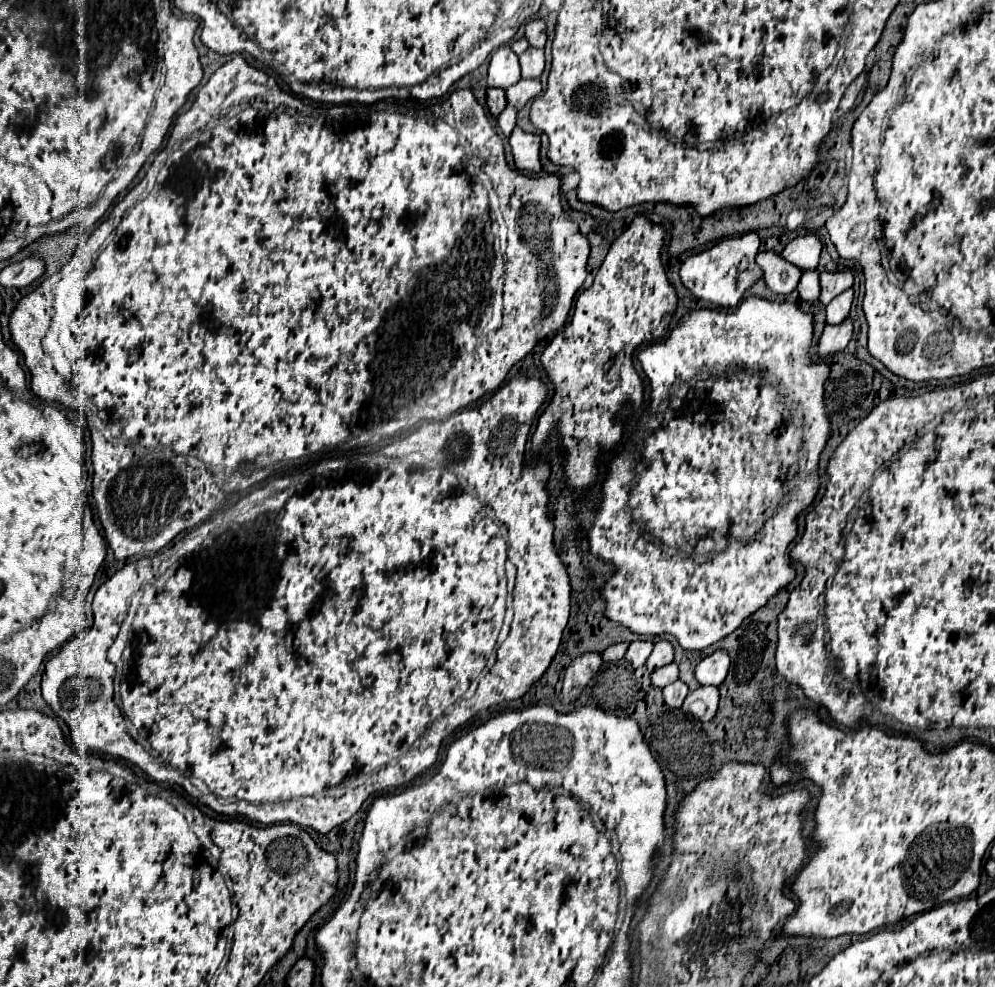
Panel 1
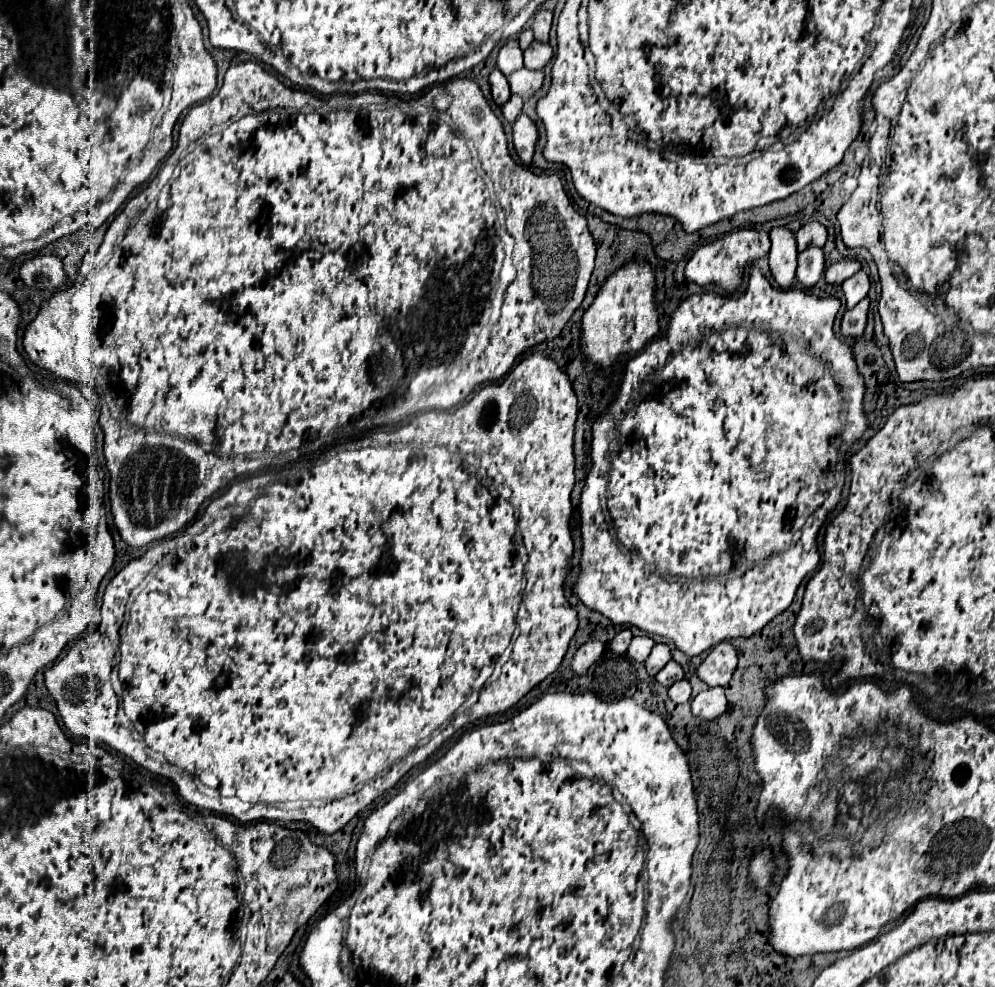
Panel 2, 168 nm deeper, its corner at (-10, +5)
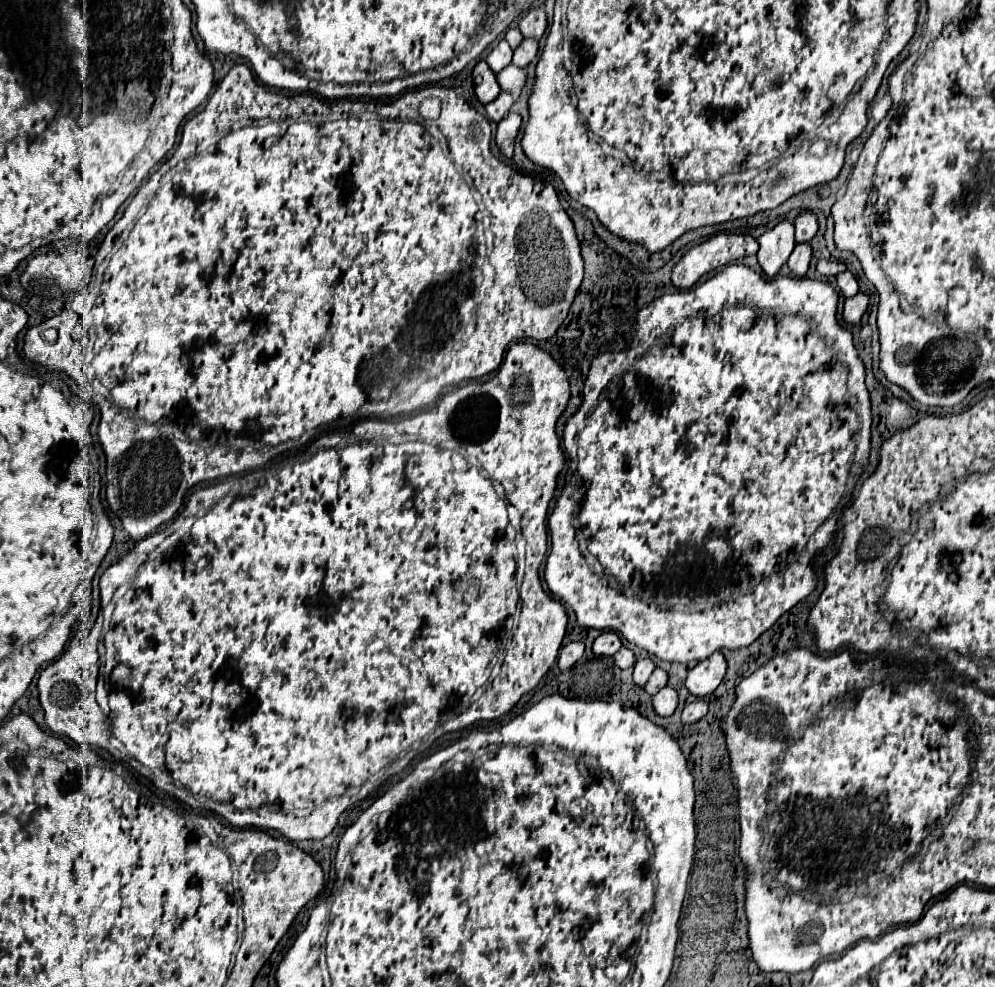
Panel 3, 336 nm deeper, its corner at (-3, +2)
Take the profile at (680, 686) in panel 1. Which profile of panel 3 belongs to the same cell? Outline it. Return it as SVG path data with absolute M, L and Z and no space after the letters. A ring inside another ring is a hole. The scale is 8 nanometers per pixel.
M663 687L655 697L653 697L653 707L657 715L669 717L677 709L677 691L673 687Z

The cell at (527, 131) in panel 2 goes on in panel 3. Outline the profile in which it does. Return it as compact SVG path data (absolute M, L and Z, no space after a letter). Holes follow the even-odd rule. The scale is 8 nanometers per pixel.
M509 113L499 125L497 125L497 147L501 149L501 153L511 159L513 157L513 149L515 149L515 139L519 135L521 129L521 115L517 113Z

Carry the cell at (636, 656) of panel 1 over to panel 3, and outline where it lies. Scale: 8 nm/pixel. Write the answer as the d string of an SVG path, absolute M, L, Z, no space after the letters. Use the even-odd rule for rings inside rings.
M621 647L621 649L615 653L613 659L615 659L617 667L629 669L629 667L633 667L633 663L635 663L635 653L633 653L631 649L627 649L627 647Z

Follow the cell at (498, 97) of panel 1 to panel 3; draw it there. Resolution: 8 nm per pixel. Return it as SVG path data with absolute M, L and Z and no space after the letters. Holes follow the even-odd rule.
M483 59L473 69L473 81L475 81L475 95L483 105L497 99L497 95L501 93L495 73L489 69L487 61L483 61Z

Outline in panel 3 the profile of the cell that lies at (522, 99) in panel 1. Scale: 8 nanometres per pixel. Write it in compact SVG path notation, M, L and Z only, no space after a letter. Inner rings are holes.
M509 65L501 73L497 73L497 81L499 81L503 91L519 93L525 87L525 83L527 83L527 73L525 73L525 69Z

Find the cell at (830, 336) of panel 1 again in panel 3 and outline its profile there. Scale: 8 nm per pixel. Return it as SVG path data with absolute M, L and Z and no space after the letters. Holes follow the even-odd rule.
M857 293L855 297L847 299L845 301L845 307L843 307L843 321L849 323L849 325L857 325L863 317L863 313L867 311L867 305L869 305L869 299L865 293Z

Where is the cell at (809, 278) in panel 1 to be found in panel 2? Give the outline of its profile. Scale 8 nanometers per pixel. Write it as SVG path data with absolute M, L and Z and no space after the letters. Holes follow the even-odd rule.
M806 248L798 254L798 266L796 266L796 278L806 288L812 288L824 272L824 254L822 248Z

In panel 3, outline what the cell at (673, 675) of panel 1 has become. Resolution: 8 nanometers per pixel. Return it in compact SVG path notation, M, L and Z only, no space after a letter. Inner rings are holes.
M657 667L657 669L651 673L651 677L649 677L647 685L645 685L645 691L647 691L649 695L655 695L655 693L661 691L665 685L667 685L667 673Z

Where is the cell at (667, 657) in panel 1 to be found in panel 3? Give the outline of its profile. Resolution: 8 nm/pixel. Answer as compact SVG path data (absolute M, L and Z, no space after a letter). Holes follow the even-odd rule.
M637 659L635 667L633 667L633 681L643 687L647 683L647 679L651 677L653 669L655 669L655 663L651 659Z

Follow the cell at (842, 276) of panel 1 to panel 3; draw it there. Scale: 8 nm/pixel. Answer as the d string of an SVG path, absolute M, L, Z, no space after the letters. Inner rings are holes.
M819 261L817 263L817 271L821 273L821 275L825 275L825 277L831 277L831 275L837 275L837 273L841 273L841 271L845 271L847 267L845 267L845 263L841 263L841 261Z

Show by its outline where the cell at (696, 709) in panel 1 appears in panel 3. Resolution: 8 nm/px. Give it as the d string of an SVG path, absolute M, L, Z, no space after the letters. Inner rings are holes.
M697 699L693 703L689 703L685 709L683 709L683 723L695 723L699 719L703 719L709 711L709 703L705 699Z

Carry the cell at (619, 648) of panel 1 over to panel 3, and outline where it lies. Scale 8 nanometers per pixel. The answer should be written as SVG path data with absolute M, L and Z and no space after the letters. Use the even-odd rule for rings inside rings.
M605 631L601 633L595 643L593 643L593 653L595 655L603 655L603 657L613 657L617 651L621 649L621 639L617 633L613 631Z

